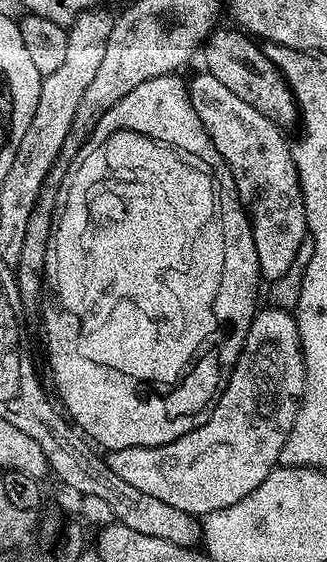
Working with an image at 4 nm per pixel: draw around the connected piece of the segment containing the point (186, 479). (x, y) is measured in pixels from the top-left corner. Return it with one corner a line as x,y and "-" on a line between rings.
266,305
263,311
261,308
255,314
240,357
232,369
232,377
204,425
159,447
116,449
105,456
106,464
116,477
128,481
128,485
157,497
164,501
164,505
184,509
184,513
189,515
201,517
216,509
228,509
228,505
236,505
240,497
248,497
248,493
252,493
252,489
256,489
256,485
260,485
260,481
279,466
280,449
284,449
284,441
288,441
305,388
306,370
298,336
298,320
289,310

